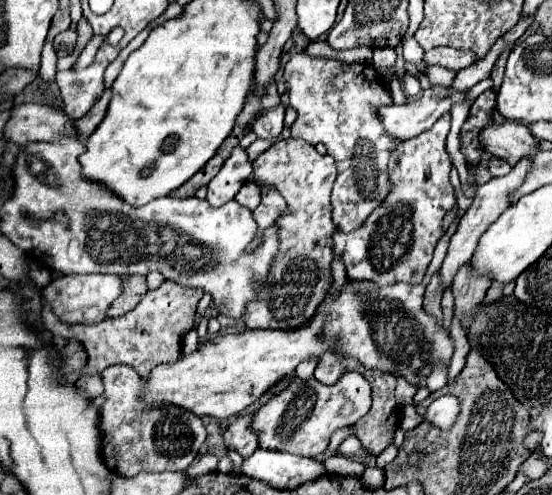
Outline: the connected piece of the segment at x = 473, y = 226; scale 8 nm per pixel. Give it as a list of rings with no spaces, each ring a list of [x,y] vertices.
[[[524,157],[524,159],[520,159],[520,161],[512,167],[512,171],[510,171],[506,177],[494,177],[494,179],[490,179],[488,183],[480,185],[480,189],[476,191],[476,197],[474,197],[470,209],[464,213],[464,217],[462,217],[462,221],[460,221],[458,231],[456,231],[456,233],[452,235],[452,239],[450,239],[448,255],[446,255],[446,259],[444,259],[442,267],[440,267],[442,285],[444,285],[444,287],[448,287],[448,285],[452,283],[454,273],[460,269],[460,265],[464,265],[466,261],[472,259],[474,249],[478,247],[480,237],[482,237],[484,231],[486,231],[486,229],[500,217],[500,213],[510,205],[510,197],[512,197],[512,193],[524,183],[524,179],[526,179],[526,175],[528,175],[530,169],[532,169],[532,157]]]

